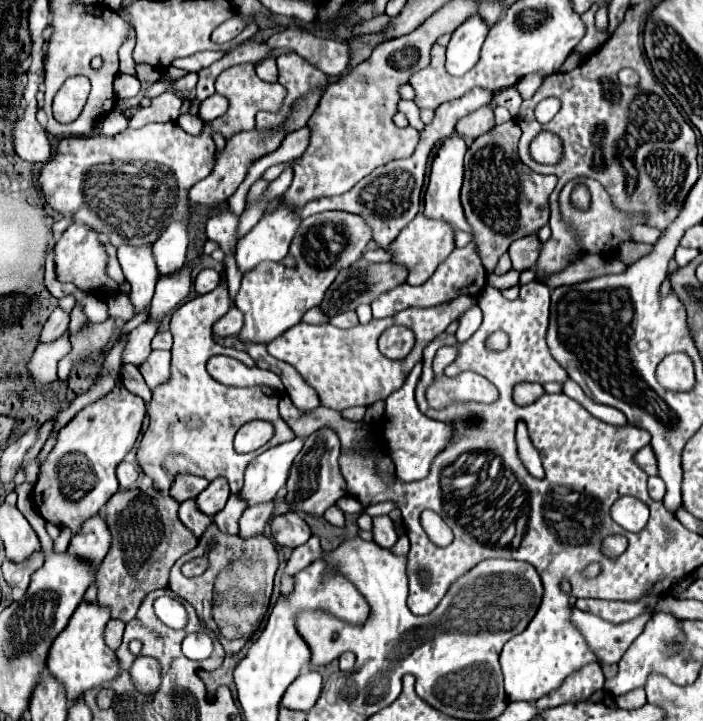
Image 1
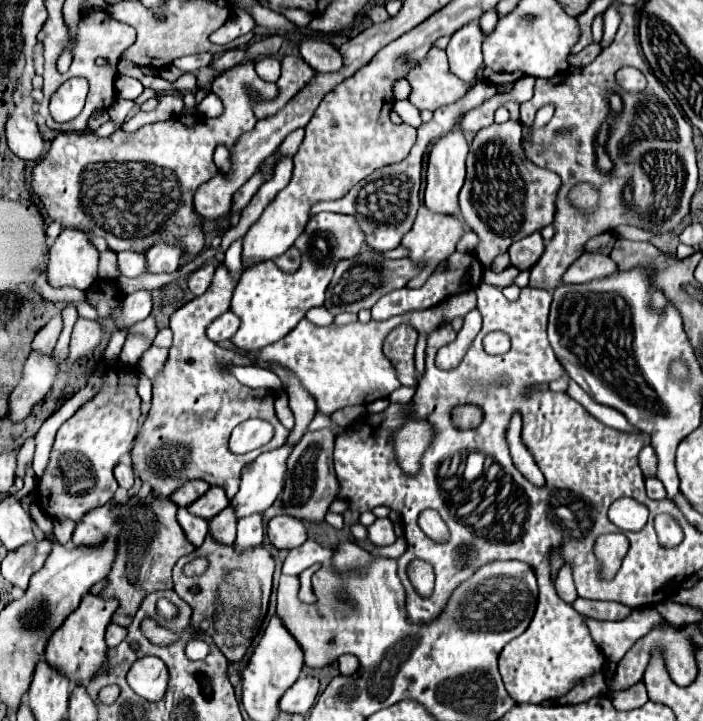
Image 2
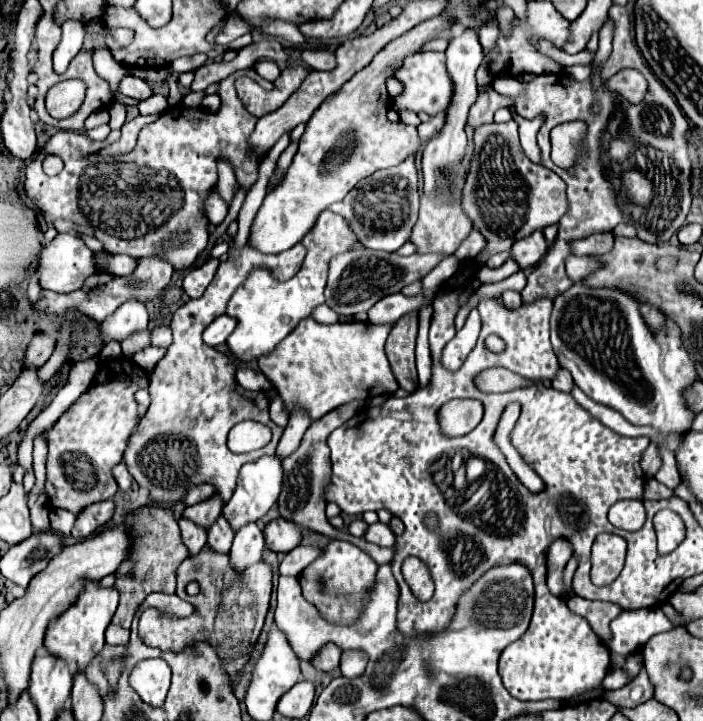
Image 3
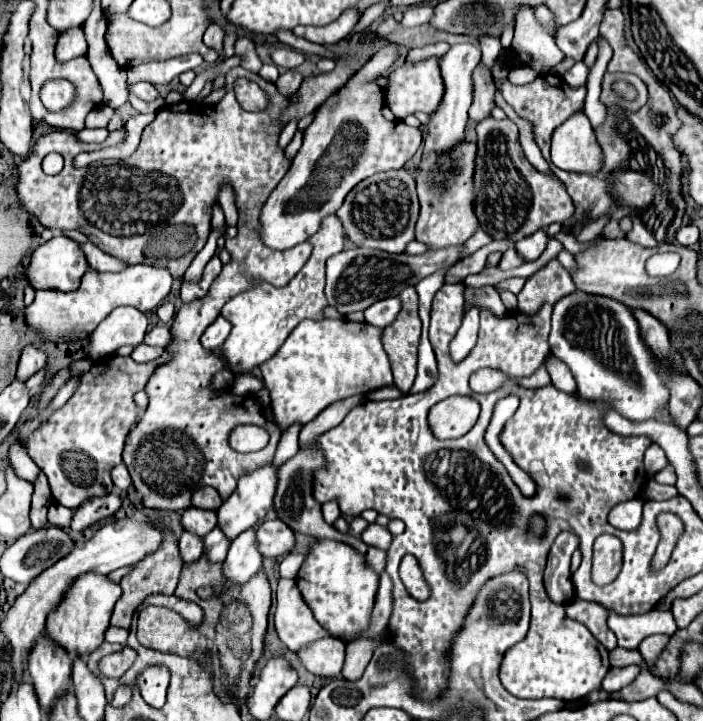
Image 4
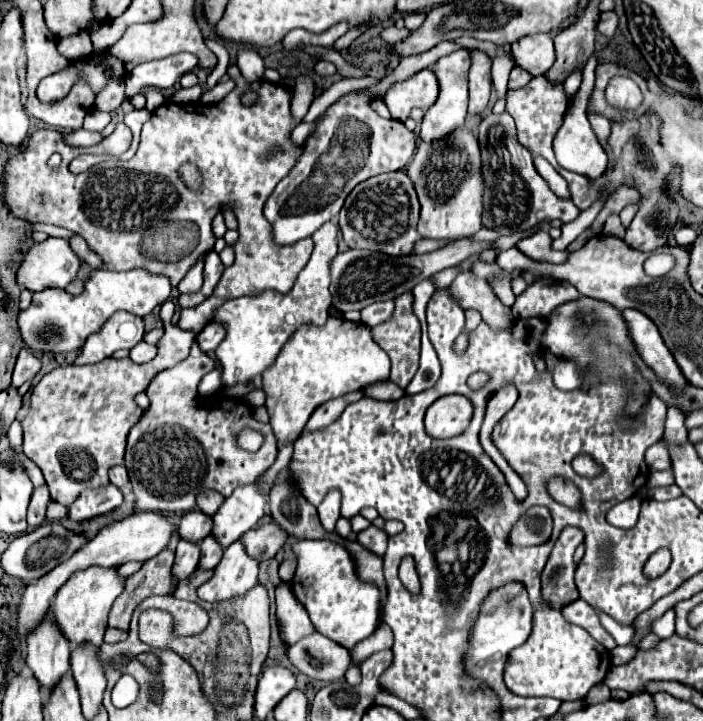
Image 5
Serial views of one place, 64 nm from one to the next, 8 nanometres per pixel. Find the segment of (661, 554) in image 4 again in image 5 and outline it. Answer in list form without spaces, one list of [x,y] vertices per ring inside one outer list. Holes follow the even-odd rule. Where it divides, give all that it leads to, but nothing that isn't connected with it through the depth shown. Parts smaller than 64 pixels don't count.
[[[660,548],[658,552],[654,552],[646,564],[644,564],[644,576],[646,578],[658,578],[662,576],[670,566],[670,550],[666,548]]]

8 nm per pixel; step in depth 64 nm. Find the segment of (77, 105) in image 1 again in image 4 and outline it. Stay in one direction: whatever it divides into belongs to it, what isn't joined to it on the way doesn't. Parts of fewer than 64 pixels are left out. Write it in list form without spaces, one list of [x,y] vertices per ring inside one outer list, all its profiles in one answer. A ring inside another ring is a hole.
[[[64,78],[48,80],[40,90],[40,100],[48,110],[62,110],[64,106],[72,103],[74,96],[74,85]]]

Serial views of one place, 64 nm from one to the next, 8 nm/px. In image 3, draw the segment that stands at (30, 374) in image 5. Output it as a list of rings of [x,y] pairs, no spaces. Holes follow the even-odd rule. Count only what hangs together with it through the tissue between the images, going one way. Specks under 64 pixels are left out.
[[[44,332],[34,336],[34,340],[28,344],[26,356],[24,356],[24,364],[22,368],[40,368],[46,364],[46,360],[52,356],[54,352],[54,342],[56,342],[58,332]]]

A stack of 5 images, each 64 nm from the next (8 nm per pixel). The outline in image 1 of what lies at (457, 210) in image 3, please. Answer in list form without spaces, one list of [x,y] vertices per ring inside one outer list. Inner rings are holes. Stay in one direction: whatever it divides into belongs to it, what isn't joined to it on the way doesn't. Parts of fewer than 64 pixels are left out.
[[[418,212],[418,216],[410,222],[410,226],[406,226],[400,232],[400,236],[394,240],[394,244],[388,250],[394,252],[394,262],[404,264],[410,270],[408,284],[420,286],[434,274],[438,264],[442,260],[446,260],[448,254],[454,250],[454,236],[456,236],[456,228],[452,224],[448,224],[444,220],[428,218],[422,212]]]

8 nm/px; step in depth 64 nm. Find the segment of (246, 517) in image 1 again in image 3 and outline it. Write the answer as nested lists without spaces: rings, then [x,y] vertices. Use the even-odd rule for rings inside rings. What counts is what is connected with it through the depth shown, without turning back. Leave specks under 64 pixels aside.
[[[246,524],[244,528],[236,532],[232,548],[230,548],[232,570],[242,574],[246,568],[262,560],[262,550],[264,550],[262,530],[258,528],[258,524]]]

